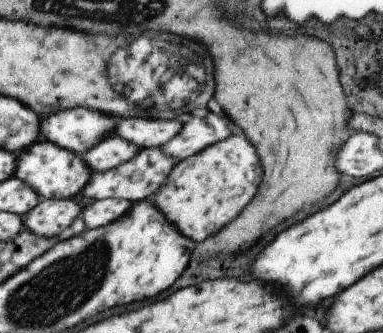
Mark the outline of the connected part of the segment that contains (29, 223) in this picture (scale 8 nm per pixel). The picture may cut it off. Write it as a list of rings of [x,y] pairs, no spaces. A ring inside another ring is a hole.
[[[71,198],[42,199],[33,210],[21,215],[21,220],[23,228],[31,234],[41,238],[57,237],[59,232],[71,226],[82,210]]]

